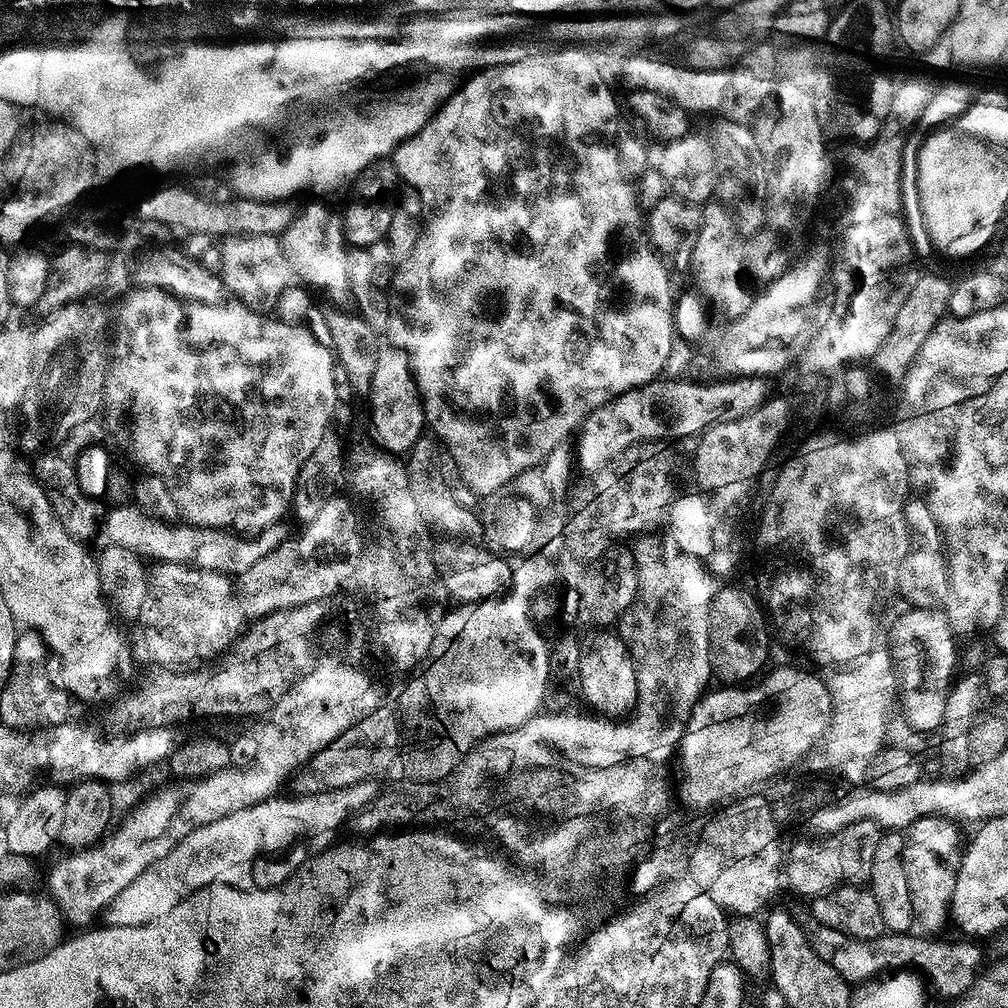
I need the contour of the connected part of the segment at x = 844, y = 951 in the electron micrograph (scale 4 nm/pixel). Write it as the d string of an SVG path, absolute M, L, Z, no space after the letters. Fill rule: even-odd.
M816 926L813 929L810 932L810 939L817 954L827 964L834 966L840 977L852 986L875 981L889 970L919 970L926 977L931 991L933 988L938 995L945 996L945 1001L951 1002L957 996L964 996L966 990L970 990L970 986L986 964L983 954L972 945L975 944L972 942L951 944L948 940L934 940L938 938L927 938L925 935L912 936L913 934L908 932L890 931L885 931L883 936L873 940L859 940L833 928Z

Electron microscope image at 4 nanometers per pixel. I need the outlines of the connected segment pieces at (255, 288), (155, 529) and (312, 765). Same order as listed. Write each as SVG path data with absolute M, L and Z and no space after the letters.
M266 234L230 236L219 245L222 270L219 274L224 287L237 296L236 300L252 312L268 314L273 311L287 288L293 287L294 273L279 239Z
M127 502L114 507L102 520L102 534L109 543L134 550L141 558L165 564L188 564L211 572L221 572L229 578L239 577L240 573L250 570L254 562L266 558L270 550L277 548L282 541L289 539L289 532L280 526L264 528L255 534L230 532L227 528L203 528L187 522L169 522L152 516L149 512Z
M387 706L375 708L366 718L362 718L350 730L338 734L328 745L309 757L291 777L292 788L296 796L310 796L338 790L342 786L354 786L354 782L375 780L383 777L383 772L397 763L401 755L402 727L397 713Z

